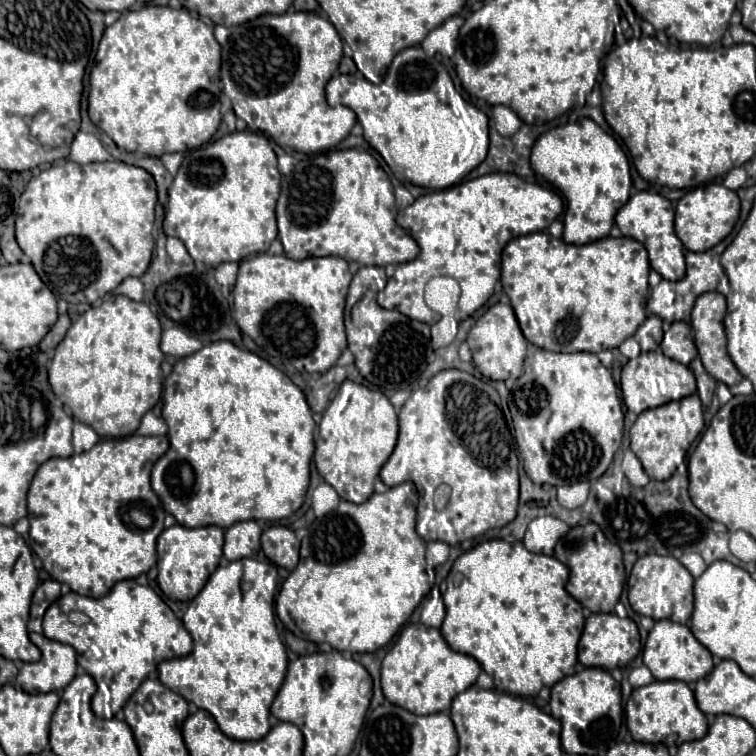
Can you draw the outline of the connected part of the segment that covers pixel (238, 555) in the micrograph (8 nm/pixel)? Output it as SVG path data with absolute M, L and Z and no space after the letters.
M240 521L226 529L224 541L224 557L228 561L254 557L260 551L260 535L262 529L256 521Z

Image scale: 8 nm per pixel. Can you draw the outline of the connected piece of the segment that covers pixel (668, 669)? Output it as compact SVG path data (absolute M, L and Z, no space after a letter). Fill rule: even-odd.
M658 621L654 629L650 631L646 645L644 645L644 665L652 671L654 679L666 681L666 679L678 679L678 681L698 681L704 675L708 675L714 667L710 651L698 643L698 639L692 635L688 625L680 625L674 621Z

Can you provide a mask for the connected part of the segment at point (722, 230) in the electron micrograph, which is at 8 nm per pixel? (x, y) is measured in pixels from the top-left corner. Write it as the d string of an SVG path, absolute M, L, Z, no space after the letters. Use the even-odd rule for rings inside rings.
M706 183L692 191L688 191L676 205L676 235L690 251L708 251L718 245L736 225L740 215L740 199L736 191L720 185L720 183Z

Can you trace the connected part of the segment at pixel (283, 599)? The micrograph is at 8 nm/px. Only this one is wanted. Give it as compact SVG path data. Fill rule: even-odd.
M406 481L406 483L400 483L396 487L390 487L386 493L374 493L368 501L364 501L360 505L350 503L350 501L340 501L340 505L332 513L328 513L322 519L316 519L308 527L308 535L302 539L298 567L282 583L280 593L276 597L276 615L286 625L286 629L290 629L294 635L298 635L302 639L308 639L308 641L314 641L314 643L328 643L336 651L350 651L350 653L370 653L370 651L376 651L376 649L384 647L386 643L390 643L392 637L400 631L400 627L404 626L404 623L408 621L408 617L414 613L414 609L418 607L422 597L435 585L435 569L439 566L432 565L432 557L430 557L430 553L426 549L428 543L422 541L418 537L418 533L414 531L416 505L418 505L418 491L416 491L414 483Z

